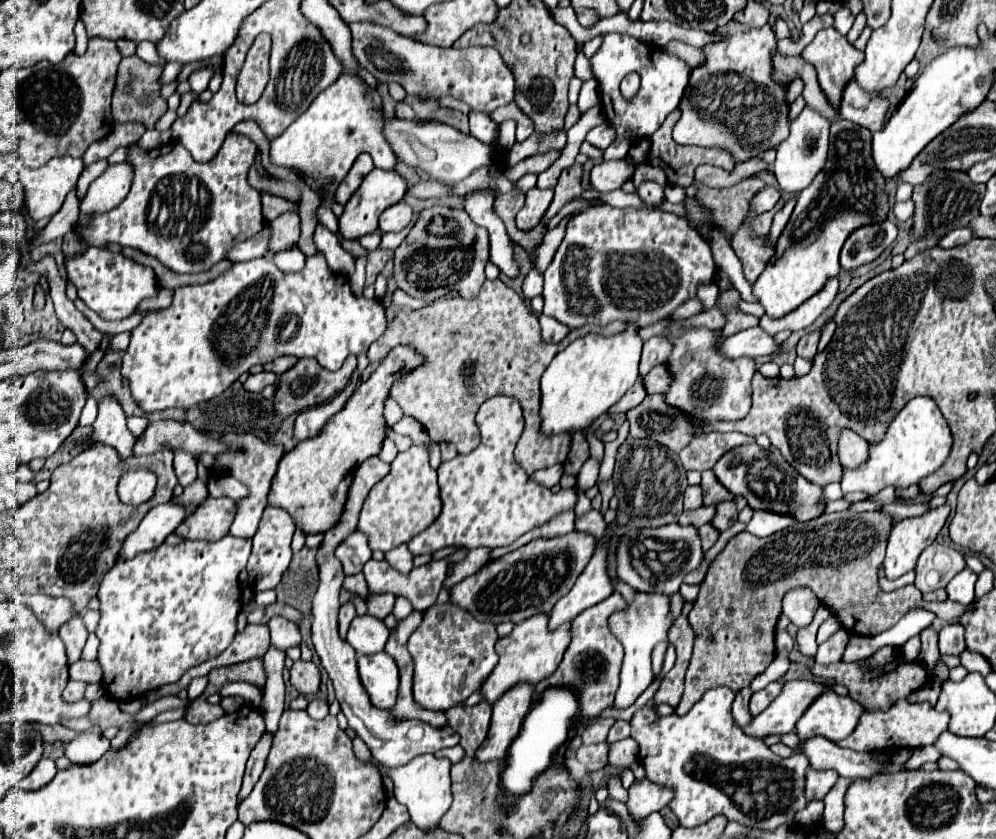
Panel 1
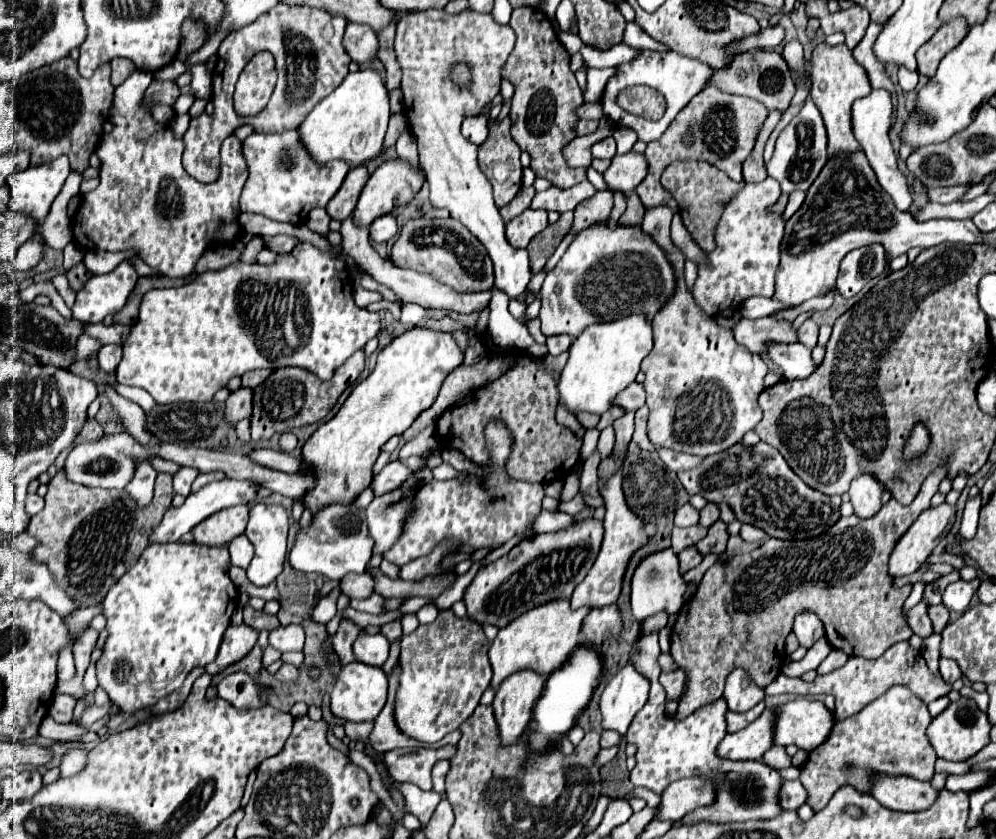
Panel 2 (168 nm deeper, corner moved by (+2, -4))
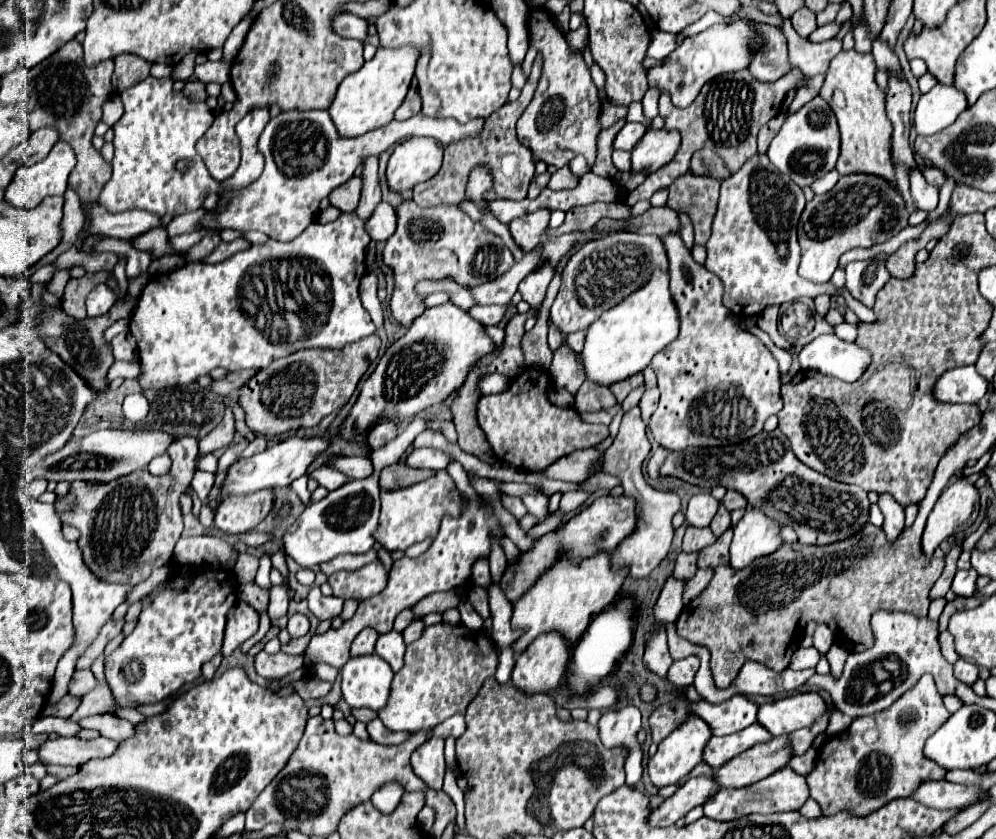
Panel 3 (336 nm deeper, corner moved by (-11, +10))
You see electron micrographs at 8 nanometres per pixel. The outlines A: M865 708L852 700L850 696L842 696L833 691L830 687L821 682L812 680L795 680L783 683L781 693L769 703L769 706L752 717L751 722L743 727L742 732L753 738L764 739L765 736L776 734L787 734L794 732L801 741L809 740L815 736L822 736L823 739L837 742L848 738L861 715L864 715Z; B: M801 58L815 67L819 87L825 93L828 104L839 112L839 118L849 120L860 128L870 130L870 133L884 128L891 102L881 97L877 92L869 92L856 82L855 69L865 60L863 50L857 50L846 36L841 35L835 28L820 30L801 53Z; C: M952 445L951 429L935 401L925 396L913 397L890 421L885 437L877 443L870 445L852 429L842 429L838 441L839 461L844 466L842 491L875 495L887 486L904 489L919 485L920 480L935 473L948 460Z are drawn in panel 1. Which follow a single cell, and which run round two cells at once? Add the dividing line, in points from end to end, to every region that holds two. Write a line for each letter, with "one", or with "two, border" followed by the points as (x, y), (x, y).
A: two, border (829, 688), (823, 691), (806, 708), (794, 724), (793, 730)
B: two, border (855, 79), (851, 79), (845, 85), (841, 93), (839, 111)
C: two, border (870, 445), (868, 458), (863, 463), (856, 468), (844, 467)

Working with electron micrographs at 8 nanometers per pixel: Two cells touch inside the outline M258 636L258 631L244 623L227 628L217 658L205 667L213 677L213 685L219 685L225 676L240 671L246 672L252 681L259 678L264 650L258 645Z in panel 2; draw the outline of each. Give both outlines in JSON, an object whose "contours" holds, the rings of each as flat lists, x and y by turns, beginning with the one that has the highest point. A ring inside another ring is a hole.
{"contours":[[[247,624,230,625,225,635,223,635,217,658,205,667,206,672,214,676,231,666,231,664,242,660,255,645,258,645,258,636,260,636,258,631,247,627]],[[255,645,255,647,244,656,242,660,235,662,235,664,231,664,231,666,219,672,213,677,212,684,219,685,219,682,225,678,225,676,229,676,229,674,234,674,235,672,246,672,247,675,252,679,252,681,256,681,259,678,259,672,261,672,261,668,263,668,262,656,263,649,259,647,259,645]]]}

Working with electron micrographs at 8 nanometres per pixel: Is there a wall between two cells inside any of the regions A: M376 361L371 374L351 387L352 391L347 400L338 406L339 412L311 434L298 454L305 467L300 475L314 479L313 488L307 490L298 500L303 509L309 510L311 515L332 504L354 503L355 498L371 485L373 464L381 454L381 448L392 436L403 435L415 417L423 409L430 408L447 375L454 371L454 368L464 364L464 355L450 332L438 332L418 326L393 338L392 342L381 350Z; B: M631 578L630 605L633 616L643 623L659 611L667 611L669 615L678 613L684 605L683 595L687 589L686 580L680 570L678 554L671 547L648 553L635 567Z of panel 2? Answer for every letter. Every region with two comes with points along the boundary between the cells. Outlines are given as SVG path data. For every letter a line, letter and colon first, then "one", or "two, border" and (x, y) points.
A: one
B: one

